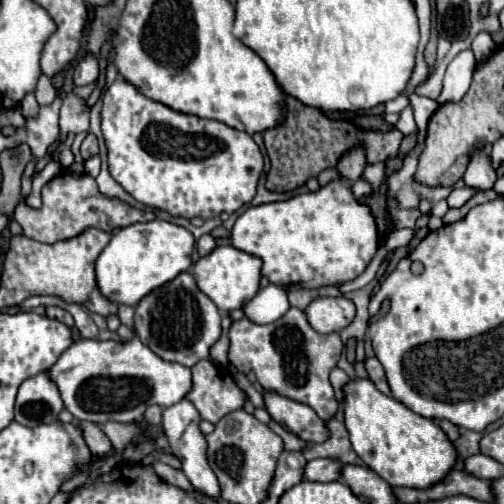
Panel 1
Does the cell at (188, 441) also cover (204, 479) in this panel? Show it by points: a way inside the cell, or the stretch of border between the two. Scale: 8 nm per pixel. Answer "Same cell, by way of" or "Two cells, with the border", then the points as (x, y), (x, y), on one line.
Same cell, by way of (198, 481)

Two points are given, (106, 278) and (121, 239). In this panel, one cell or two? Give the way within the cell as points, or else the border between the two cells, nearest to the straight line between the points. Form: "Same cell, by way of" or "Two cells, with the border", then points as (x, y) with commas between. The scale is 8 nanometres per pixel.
Same cell, by way of (109, 275)

